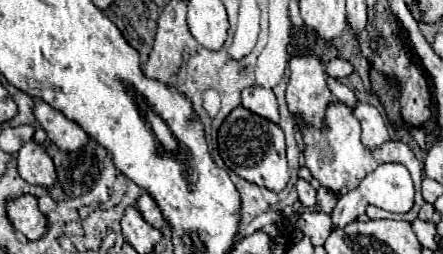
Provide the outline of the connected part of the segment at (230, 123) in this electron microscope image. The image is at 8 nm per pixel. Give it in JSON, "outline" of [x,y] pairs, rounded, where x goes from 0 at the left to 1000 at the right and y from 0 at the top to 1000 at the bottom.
{"outline":[[[537,417],[515,449],[492,512],[492,583],[506,646],[533,677],[542,701],[573,717],[582,732],[600,732],[619,756],[632,756],[650,724],[650,654],[646,654],[646,591],[641,591],[641,520],[609,472],[569,449],[564,433]]]}

